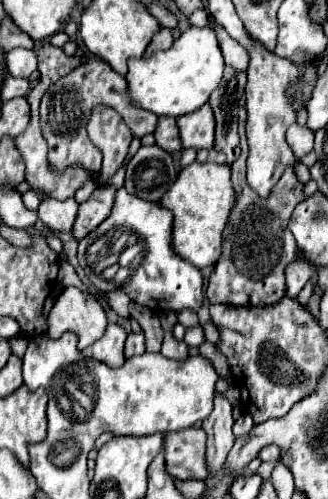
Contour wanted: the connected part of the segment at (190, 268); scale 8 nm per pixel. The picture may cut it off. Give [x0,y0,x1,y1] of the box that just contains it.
[79,188,203,312]

